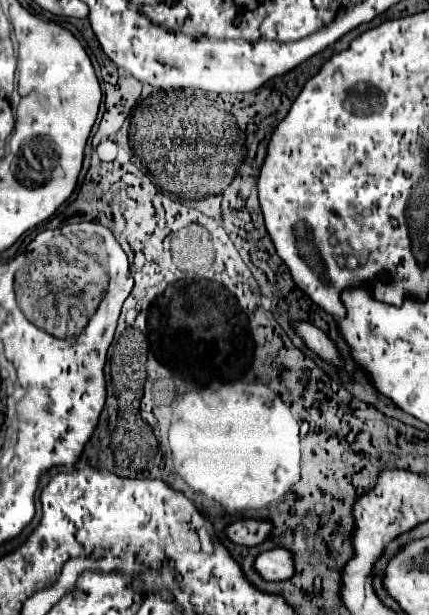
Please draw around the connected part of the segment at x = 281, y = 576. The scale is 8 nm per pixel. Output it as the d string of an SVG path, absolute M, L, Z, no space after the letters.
M283 547L265 551L255 559L255 567L267 581L285 581L293 577L293 553Z

